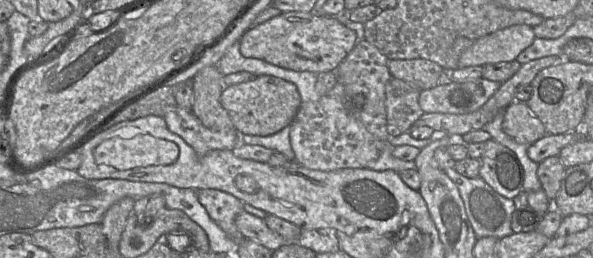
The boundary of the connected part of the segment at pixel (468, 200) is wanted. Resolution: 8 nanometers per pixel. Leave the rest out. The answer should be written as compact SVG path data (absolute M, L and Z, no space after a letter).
M450 167L444 172L456 185L477 238L500 239L513 233L511 217L516 208L512 199L498 194L479 176L467 178Z

